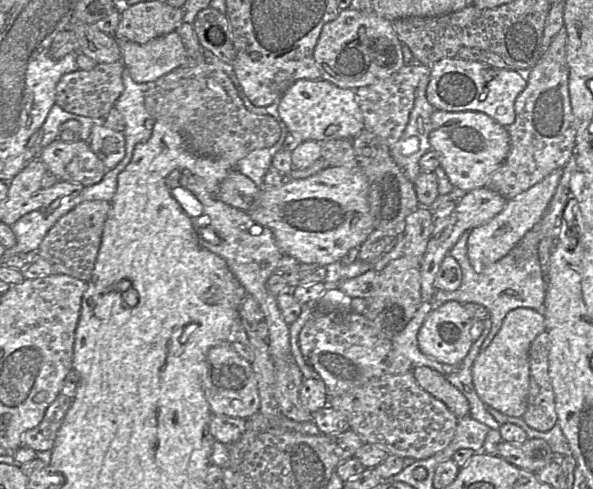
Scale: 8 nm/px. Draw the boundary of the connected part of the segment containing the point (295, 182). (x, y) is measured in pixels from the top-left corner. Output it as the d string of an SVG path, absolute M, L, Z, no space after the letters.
M327 167L305 179L285 178L278 188L261 188L257 205L248 215L260 225L269 228L283 255L295 258L299 263L318 264L327 267L340 261L353 248L359 248L375 230L369 205L369 182L359 167Z

